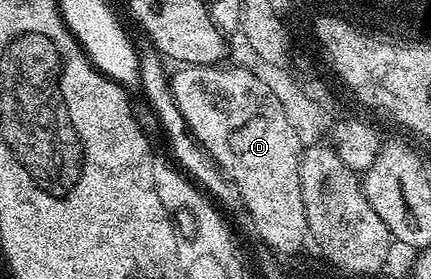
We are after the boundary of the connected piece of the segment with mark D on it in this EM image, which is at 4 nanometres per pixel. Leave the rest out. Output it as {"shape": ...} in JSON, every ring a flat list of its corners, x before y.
{"shape":[[189,64,177,67,170,81,174,102,182,112,193,138,216,160,217,166,238,186,256,227,256,236,264,239,273,252,299,252,308,236,306,210,300,185,301,133,290,124,286,111,258,78,251,67,224,68,218,64]]}

